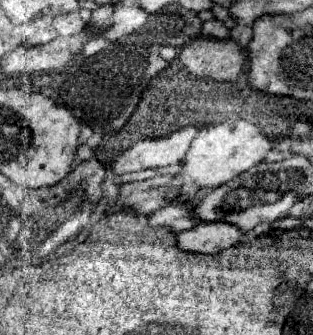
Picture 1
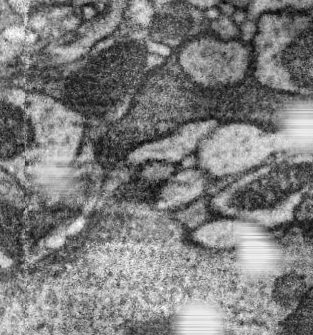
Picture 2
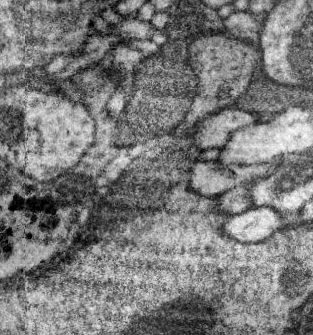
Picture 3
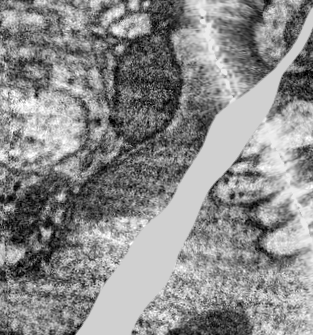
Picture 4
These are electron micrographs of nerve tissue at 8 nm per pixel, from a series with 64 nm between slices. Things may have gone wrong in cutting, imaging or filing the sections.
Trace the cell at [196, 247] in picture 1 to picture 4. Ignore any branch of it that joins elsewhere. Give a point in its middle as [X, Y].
[295, 236]

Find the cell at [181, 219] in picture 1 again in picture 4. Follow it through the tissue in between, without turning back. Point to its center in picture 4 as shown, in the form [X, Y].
[265, 215]

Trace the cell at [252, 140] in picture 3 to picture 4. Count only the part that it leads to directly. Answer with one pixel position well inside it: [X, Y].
[304, 125]

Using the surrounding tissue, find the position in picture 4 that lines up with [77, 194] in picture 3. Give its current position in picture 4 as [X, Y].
[57, 191]

